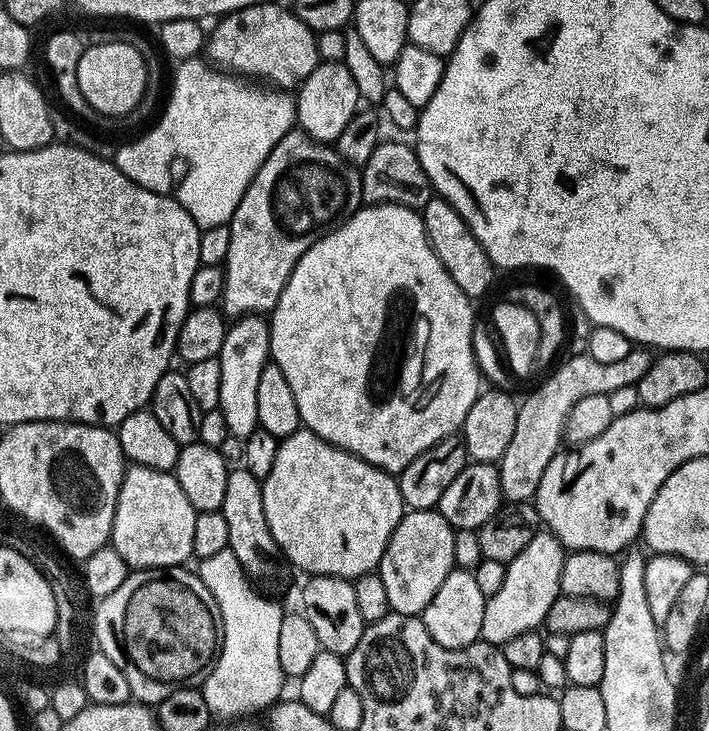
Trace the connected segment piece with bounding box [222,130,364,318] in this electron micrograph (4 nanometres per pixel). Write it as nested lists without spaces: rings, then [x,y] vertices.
[[[293,130],[280,139],[278,146],[270,150],[266,162],[262,162],[258,174],[254,174],[246,194],[242,194],[242,202],[238,202],[238,210],[234,210],[228,224],[229,253],[222,265],[226,274],[222,301],[225,317],[271,313],[294,266],[298,266],[298,258],[302,258],[302,254],[306,254],[306,250],[310,250],[310,246],[314,246],[314,242],[318,242],[326,233],[349,220],[364,204],[360,174],[361,169],[344,160],[332,144],[319,144],[305,132]]]

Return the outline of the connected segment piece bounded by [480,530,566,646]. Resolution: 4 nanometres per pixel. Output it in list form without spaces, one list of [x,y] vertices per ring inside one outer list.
[[[541,530],[534,534],[534,538],[530,538],[530,542],[522,549],[522,554],[518,554],[518,558],[514,558],[507,564],[506,578],[502,578],[501,588],[484,601],[482,630],[480,631],[480,640],[483,643],[502,646],[510,642],[510,638],[514,638],[515,635],[537,631],[543,625],[550,606],[554,606],[554,602],[562,595],[560,583],[565,555],[566,549],[558,543],[553,532]]]

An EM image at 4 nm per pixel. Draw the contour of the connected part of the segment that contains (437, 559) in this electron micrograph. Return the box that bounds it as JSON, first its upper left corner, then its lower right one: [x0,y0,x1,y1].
[378,508,457,616]

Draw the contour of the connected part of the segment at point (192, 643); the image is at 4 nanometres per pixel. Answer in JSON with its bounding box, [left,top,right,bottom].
[94,566,222,706]

